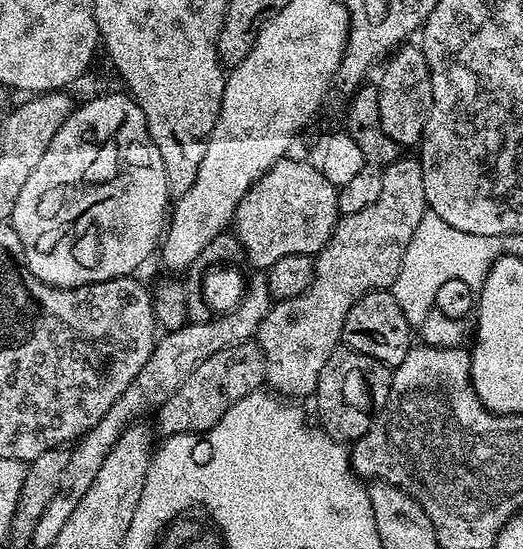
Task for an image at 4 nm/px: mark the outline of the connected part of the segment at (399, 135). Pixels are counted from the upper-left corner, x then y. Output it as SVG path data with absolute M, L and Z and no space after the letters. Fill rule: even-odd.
M402 45L385 60L386 68L382 71L382 80L376 83L378 89L378 126L392 141L403 148L417 148L422 142L422 134L432 109L432 77L428 61L421 46Z

